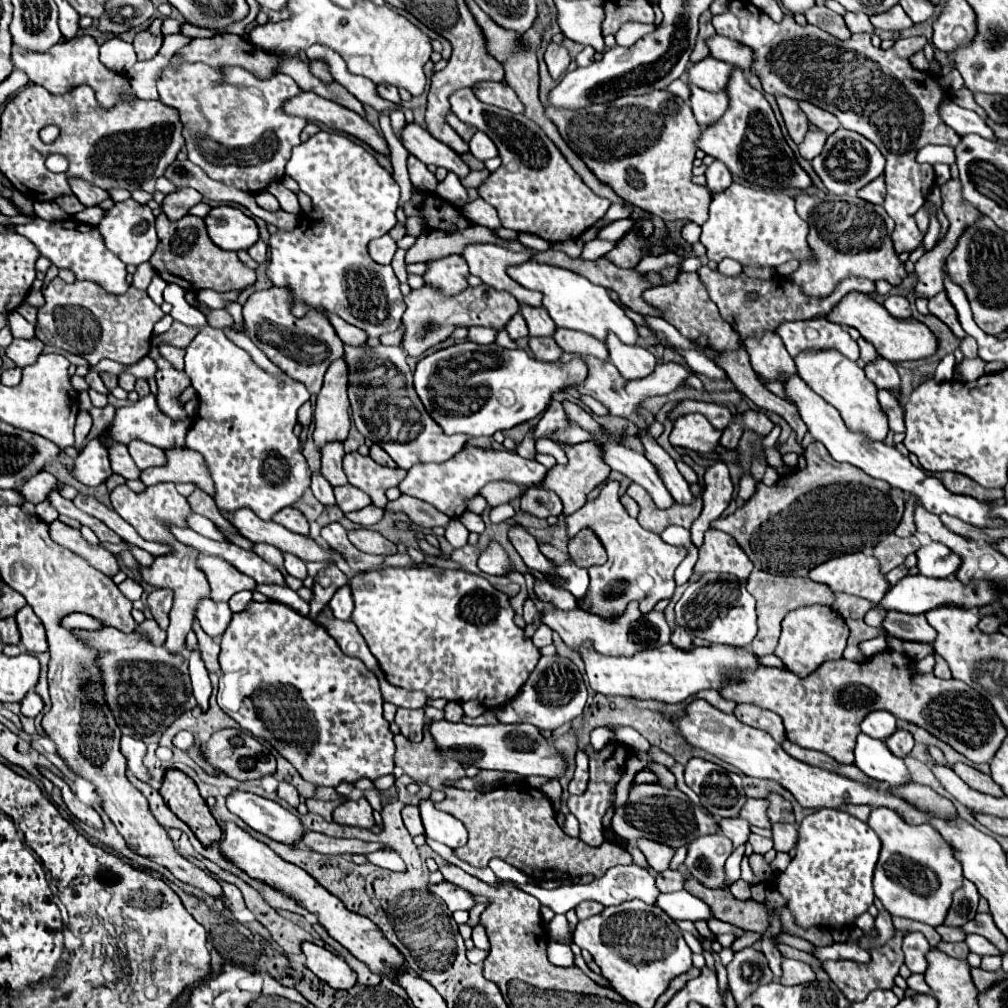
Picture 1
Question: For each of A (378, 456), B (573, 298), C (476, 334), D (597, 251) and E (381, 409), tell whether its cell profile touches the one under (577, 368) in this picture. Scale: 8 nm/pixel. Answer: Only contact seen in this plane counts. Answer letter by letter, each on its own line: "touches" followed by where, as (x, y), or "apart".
A: apart
B: apart
C: touches (480, 344)
D: apart
E: touches (430, 414)

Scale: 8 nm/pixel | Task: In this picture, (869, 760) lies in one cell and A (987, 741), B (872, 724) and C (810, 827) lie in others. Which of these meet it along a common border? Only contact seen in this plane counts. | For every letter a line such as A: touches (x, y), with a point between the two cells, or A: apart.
A: touches (854, 747)
B: touches (871, 736)
C: apart

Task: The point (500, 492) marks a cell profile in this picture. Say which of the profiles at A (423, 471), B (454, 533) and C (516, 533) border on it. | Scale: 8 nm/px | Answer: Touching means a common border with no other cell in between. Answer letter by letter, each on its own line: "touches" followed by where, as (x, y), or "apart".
A: touches (502, 480)
B: apart
C: apart

